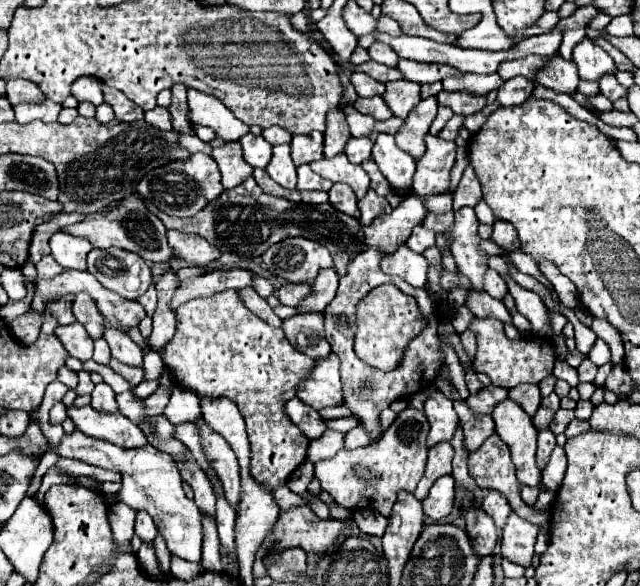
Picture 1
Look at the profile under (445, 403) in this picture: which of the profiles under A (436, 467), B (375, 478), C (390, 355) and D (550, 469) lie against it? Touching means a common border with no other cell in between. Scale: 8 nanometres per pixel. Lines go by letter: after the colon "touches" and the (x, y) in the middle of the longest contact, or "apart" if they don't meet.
A: touches (439, 441)
B: touches (429, 427)
C: apart
D: apart

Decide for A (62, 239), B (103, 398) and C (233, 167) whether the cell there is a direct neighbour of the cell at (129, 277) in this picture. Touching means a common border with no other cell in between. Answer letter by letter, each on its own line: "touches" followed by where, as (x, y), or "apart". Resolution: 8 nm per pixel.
A: touches (86, 257)
B: apart
C: apart

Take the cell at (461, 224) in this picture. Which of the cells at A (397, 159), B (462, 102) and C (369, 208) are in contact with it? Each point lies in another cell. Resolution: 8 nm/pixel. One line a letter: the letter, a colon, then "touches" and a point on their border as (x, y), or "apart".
A: apart
B: apart
C: apart

